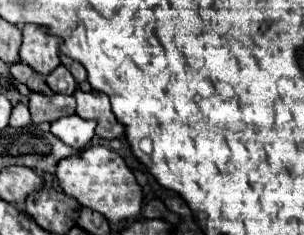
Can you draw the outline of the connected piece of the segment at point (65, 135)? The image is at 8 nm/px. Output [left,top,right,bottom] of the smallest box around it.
[52,114,96,149]

